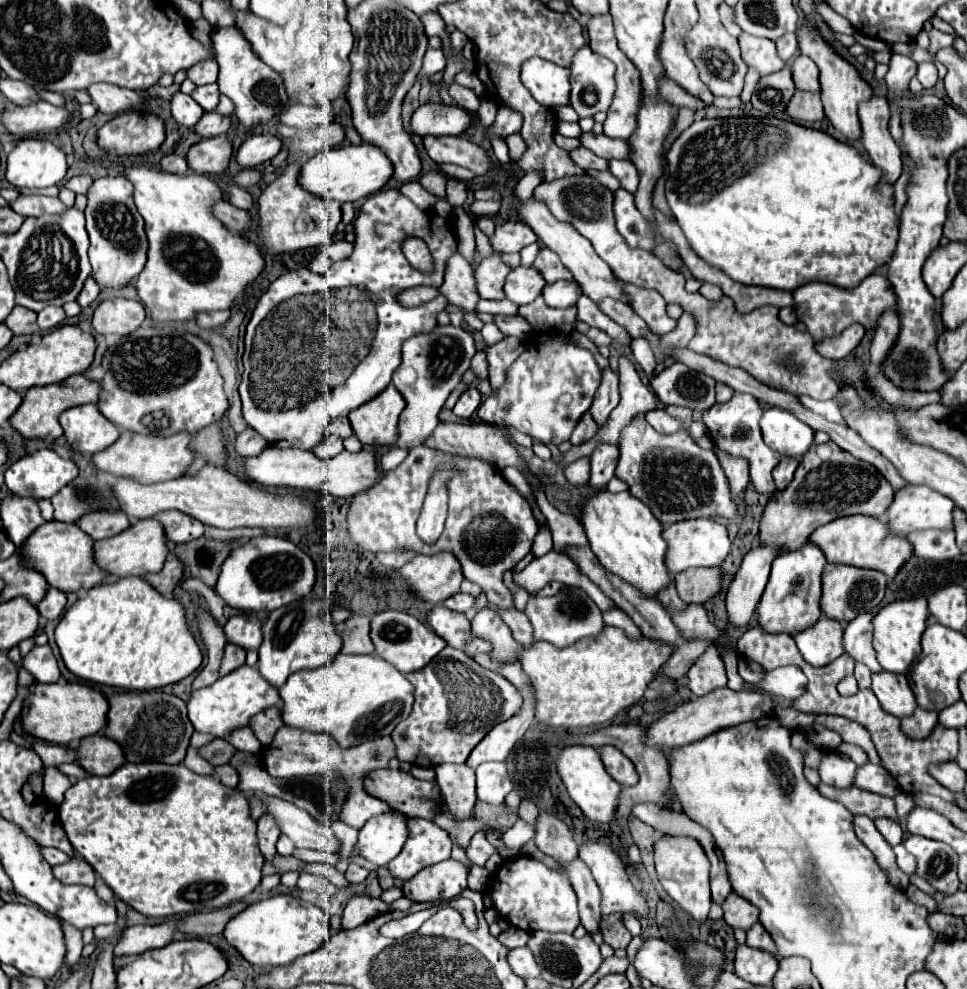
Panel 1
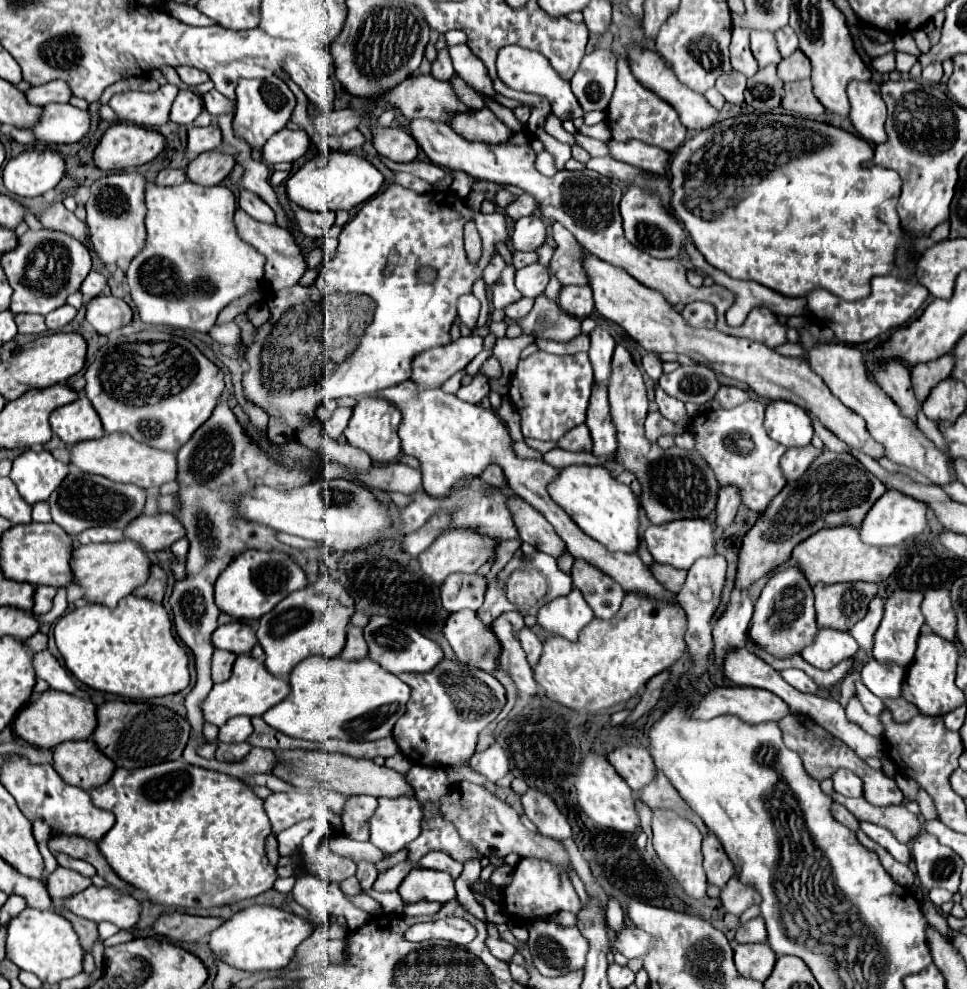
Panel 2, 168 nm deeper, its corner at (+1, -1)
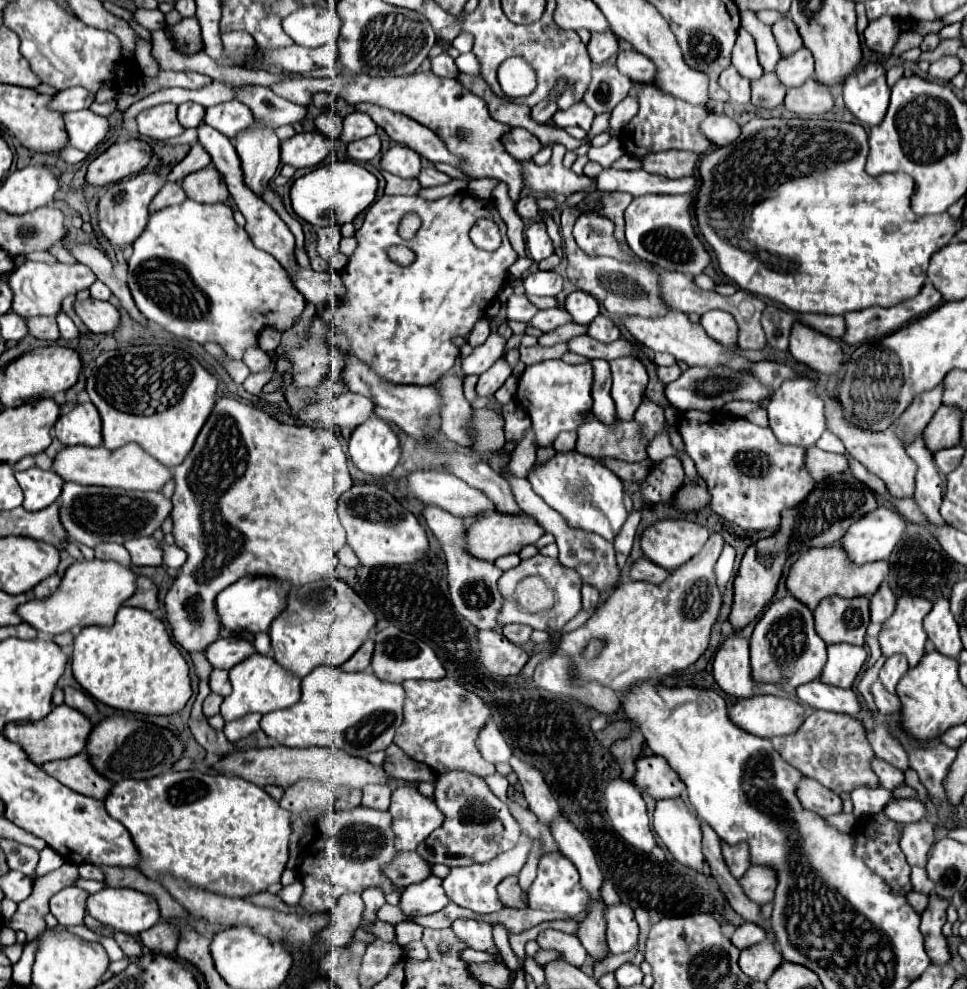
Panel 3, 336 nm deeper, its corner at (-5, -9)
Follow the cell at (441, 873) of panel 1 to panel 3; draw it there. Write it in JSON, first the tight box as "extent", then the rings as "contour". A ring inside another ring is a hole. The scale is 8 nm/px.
{"extent":[399,876,449,916],"contour":[[[429,876],[419,884],[411,884],[403,888],[399,908],[407,916],[429,916],[439,912],[447,904],[449,900],[441,886],[441,878]]]}

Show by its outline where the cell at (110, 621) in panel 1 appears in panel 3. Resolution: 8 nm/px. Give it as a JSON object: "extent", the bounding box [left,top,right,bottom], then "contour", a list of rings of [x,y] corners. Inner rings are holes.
{"extent":[71,606,191,716],"contour":[[[123,606],[113,626],[87,626],[75,638],[75,650],[71,656],[73,676],[87,690],[95,700],[133,714],[151,714],[151,716],[171,716],[185,708],[187,700],[191,698],[191,680],[189,680],[189,666],[181,652],[171,642],[165,624],[155,618],[151,612],[141,608]]]}

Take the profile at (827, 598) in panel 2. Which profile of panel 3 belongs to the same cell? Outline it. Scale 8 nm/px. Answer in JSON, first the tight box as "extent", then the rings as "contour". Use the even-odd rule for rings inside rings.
{"extent":[815,598,869,646],"contour":[[[825,598],[815,610],[815,630],[825,644],[855,644],[863,646],[865,630],[869,626],[869,600],[867,598]]]}

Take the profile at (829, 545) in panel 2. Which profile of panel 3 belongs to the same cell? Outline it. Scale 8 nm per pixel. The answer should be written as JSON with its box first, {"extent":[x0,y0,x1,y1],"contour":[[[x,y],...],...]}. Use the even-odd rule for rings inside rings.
{"extent":[787,544,889,610],"contour":[[[839,544],[827,546],[827,548],[809,548],[799,554],[799,558],[791,564],[787,574],[787,590],[791,596],[795,596],[799,602],[807,604],[807,608],[815,610],[815,606],[829,596],[841,596],[841,598],[855,598],[855,596],[871,596],[881,582],[885,580],[889,572],[889,564],[879,562],[867,562],[867,564],[851,564],[847,554]]]}

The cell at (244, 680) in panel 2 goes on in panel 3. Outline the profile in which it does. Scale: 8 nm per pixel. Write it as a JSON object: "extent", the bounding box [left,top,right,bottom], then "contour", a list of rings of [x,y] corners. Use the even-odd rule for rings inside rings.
{"extent":[221,652,301,722],"contour":[[[259,652],[239,662],[239,666],[233,666],[229,670],[229,680],[233,684],[233,692],[221,704],[221,714],[227,722],[237,720],[251,712],[267,714],[273,710],[289,708],[301,698],[301,680],[295,678],[289,670],[283,670],[283,666],[277,666],[277,662],[271,656],[263,656]]]}

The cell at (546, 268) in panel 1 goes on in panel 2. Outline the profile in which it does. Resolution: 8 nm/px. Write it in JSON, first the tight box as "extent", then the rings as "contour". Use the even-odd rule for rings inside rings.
{"extent":[549,224,587,284],"contour":[[[553,224],[553,238],[555,252],[549,262],[549,274],[555,276],[561,284],[587,284],[585,272],[581,270],[583,248],[579,246],[579,242],[561,224]]]}

